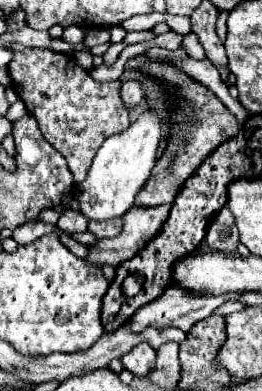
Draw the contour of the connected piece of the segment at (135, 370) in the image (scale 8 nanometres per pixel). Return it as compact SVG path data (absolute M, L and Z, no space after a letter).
M147 343L135 345L129 353L121 357L121 363L133 375L147 375L155 365L155 349Z

